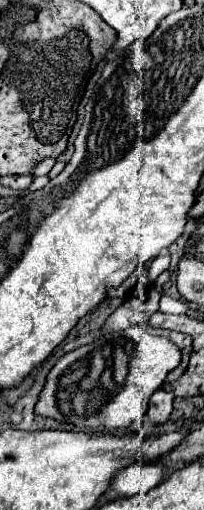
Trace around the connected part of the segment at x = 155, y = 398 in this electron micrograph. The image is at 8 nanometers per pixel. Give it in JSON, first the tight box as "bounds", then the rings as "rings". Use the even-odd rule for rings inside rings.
{"bounds":[148,389,174,423],"rings":[[[158,389],[152,397],[150,397],[150,407],[148,407],[148,419],[152,423],[166,423],[170,419],[170,413],[172,413],[172,399],[174,395],[164,391],[164,389]]]}

